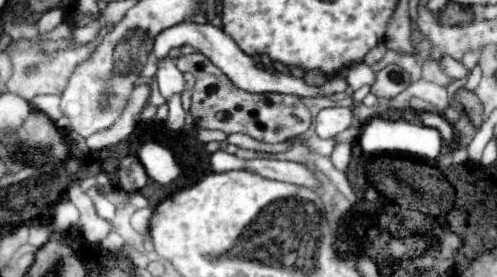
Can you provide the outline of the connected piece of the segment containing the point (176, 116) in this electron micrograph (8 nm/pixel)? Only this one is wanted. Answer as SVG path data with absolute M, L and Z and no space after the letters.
M173 96L173 98L169 98L169 100L167 100L167 106L169 106L167 126L169 126L171 130L183 130L187 112L185 112L183 106L181 106L181 96Z

